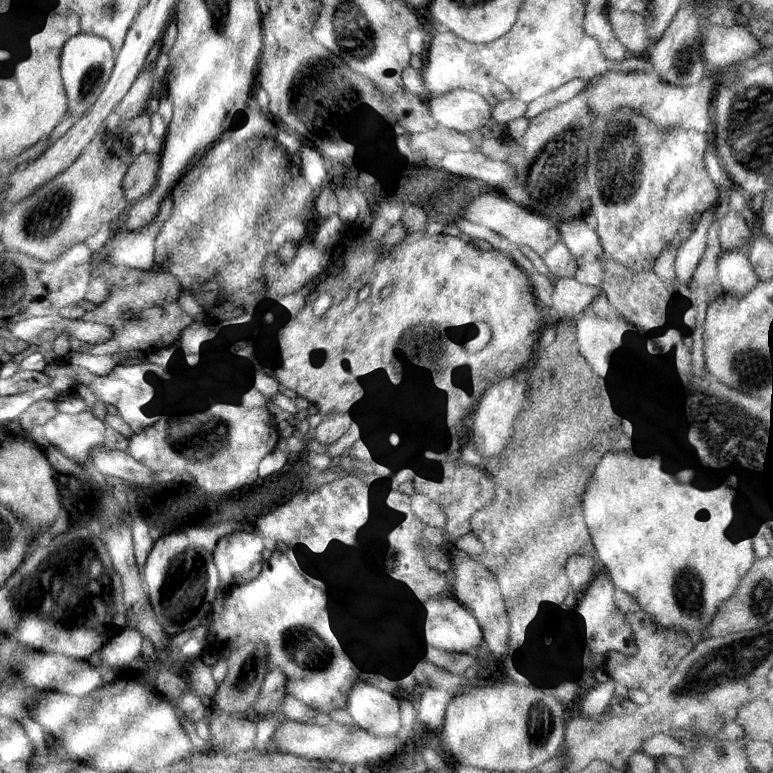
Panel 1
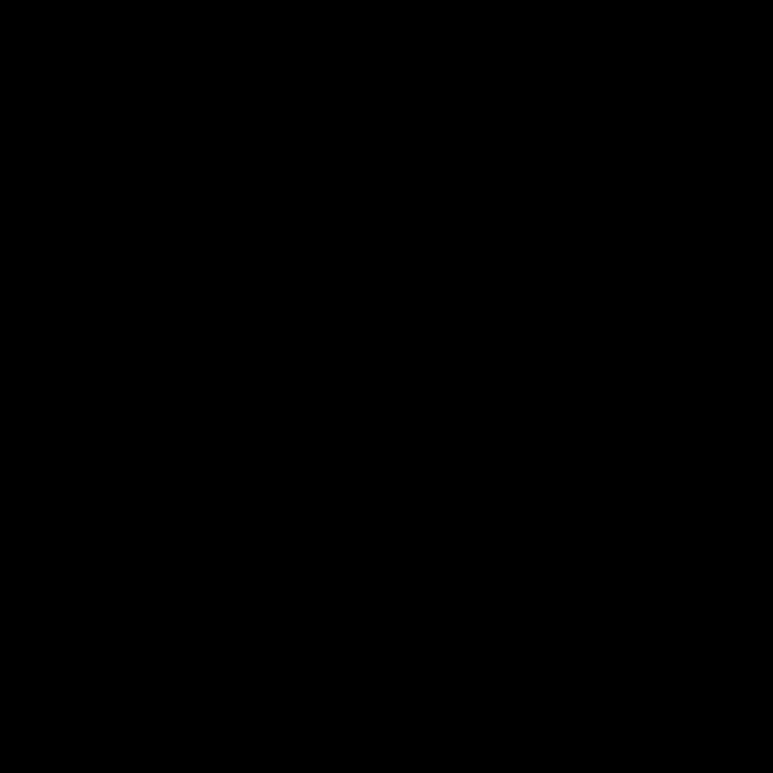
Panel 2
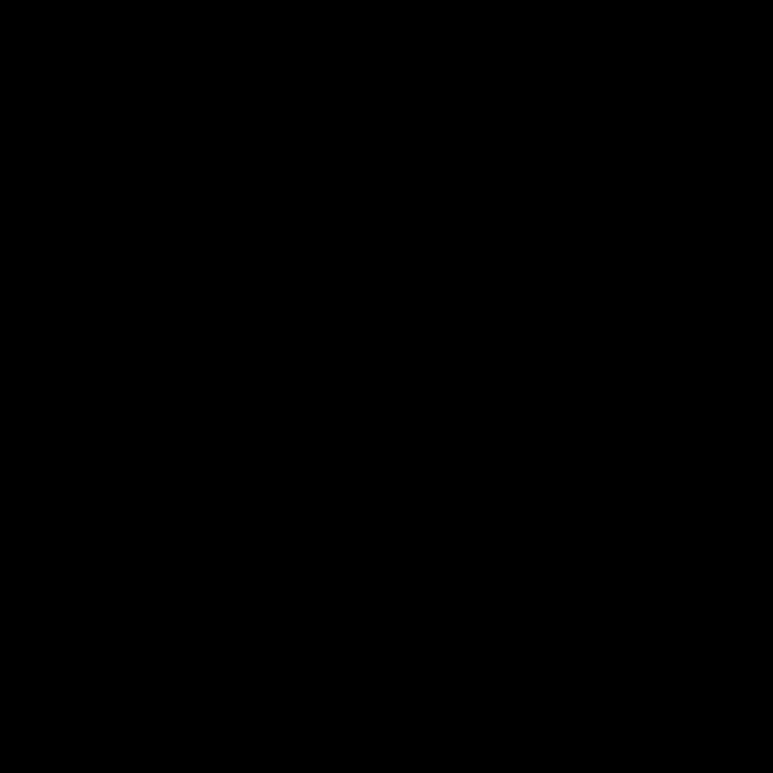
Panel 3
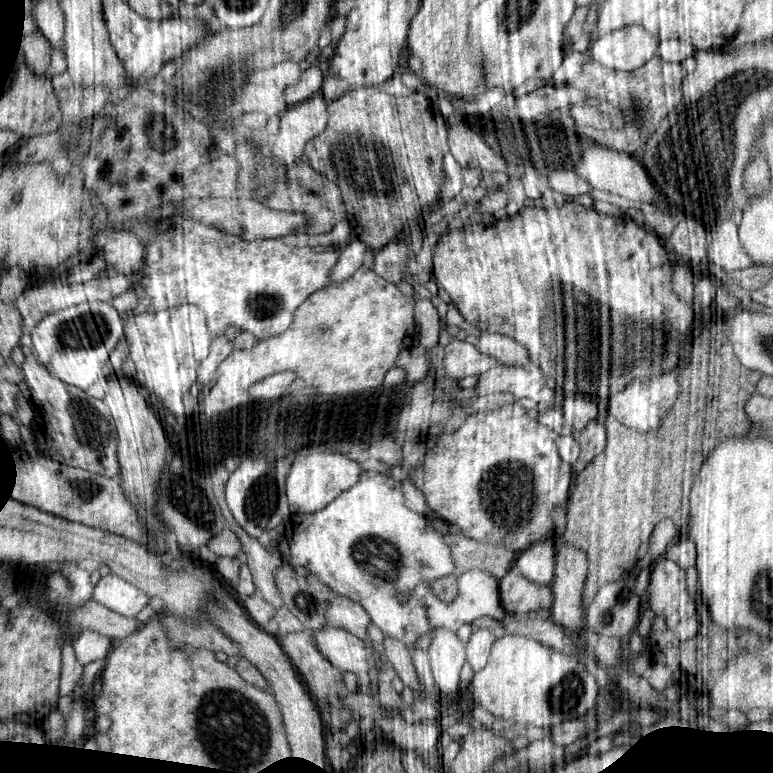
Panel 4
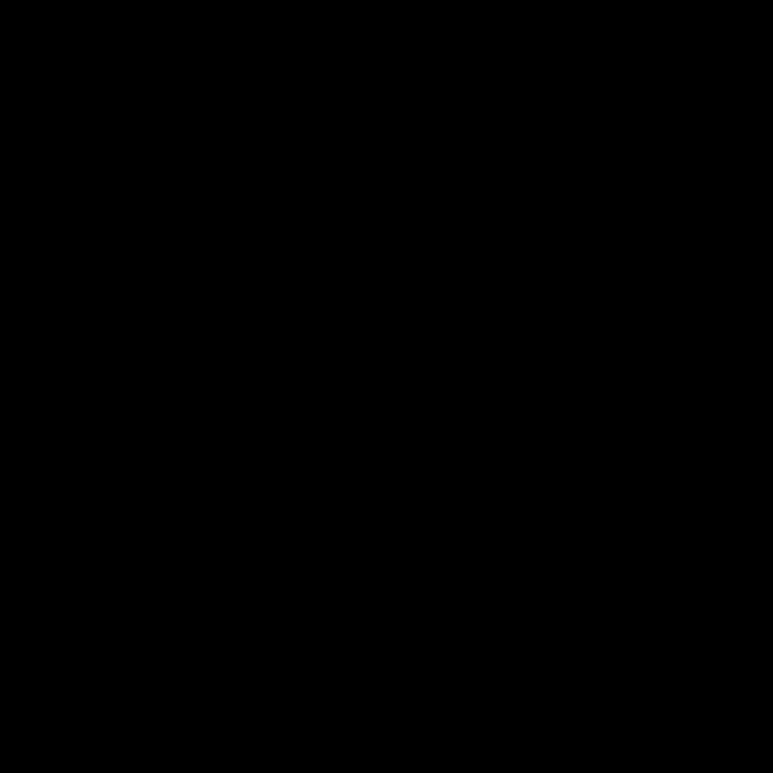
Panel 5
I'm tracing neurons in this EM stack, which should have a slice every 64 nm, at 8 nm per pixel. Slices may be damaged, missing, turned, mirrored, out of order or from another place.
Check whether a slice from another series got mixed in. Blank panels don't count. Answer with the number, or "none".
none

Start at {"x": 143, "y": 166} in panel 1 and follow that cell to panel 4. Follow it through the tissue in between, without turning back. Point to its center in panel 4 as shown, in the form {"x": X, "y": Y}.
{"x": 311, "y": 80}

